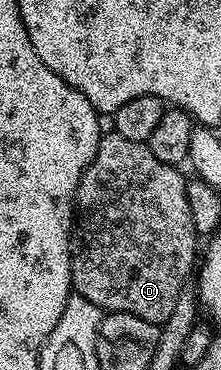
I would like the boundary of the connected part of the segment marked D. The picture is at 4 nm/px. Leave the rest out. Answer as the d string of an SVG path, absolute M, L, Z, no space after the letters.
M107 133L99 140L99 148L89 161L89 165L83 171L81 181L75 190L75 205L73 208L73 234L71 236L71 285L74 294L85 297L97 305L100 312L110 313L120 311L121 313L133 313L133 317L141 317L141 321L149 321L156 325L161 325L173 313L177 305L177 297L188 286L187 278L192 278L197 267L197 251L195 255L195 239L197 232L193 225L193 213L189 213L189 197L187 196L187 179L178 166L165 164L150 152L146 143L128 141L126 137L121 137L114 133Z

